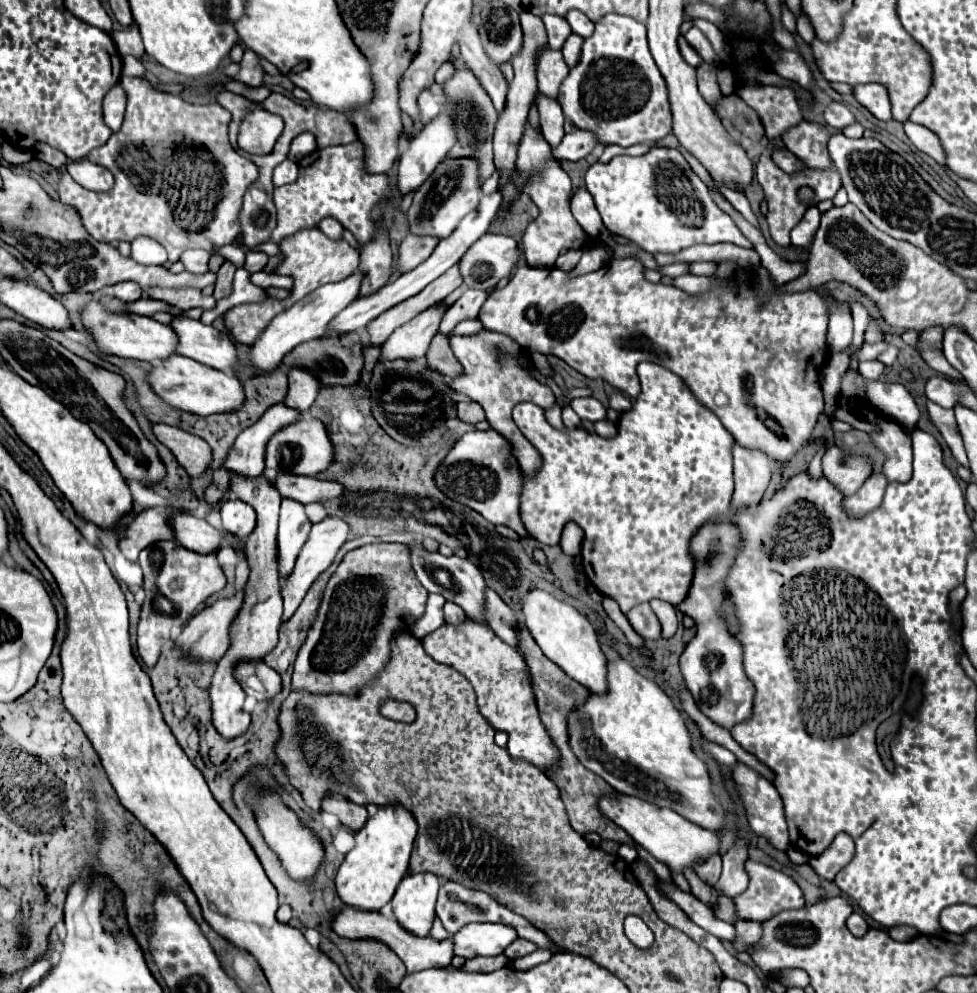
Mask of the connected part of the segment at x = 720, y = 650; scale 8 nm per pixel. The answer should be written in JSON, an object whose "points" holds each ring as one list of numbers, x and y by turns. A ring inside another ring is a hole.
{"points":[[710,520,690,538,690,552,694,558,694,578,690,592,676,608,686,612,696,622,696,636,686,644,680,656,680,670,696,706,718,726,730,730,738,722,752,716,754,684,748,680,742,664,742,646,730,634,726,618,720,614,726,600,724,578,742,550,742,534,732,520]]}

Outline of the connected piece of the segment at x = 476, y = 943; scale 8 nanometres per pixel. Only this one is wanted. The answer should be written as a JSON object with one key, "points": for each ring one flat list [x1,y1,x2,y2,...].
{"points":[[468,924,454,934,454,954,464,958,498,956,518,938,512,926,504,924]]}

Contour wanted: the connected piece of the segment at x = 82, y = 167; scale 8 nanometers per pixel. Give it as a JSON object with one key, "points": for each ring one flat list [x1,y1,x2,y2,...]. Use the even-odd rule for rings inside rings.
{"points":[[68,160,68,174,84,188,94,192,108,192,114,186,114,176,108,168,92,164,90,160]]}

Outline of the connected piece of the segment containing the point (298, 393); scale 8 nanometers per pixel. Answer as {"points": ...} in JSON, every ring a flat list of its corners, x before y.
{"points":[[294,366,288,372,288,382,290,382,290,388,288,388,288,396,284,398,284,404,306,412,322,388,320,378,312,370]]}

